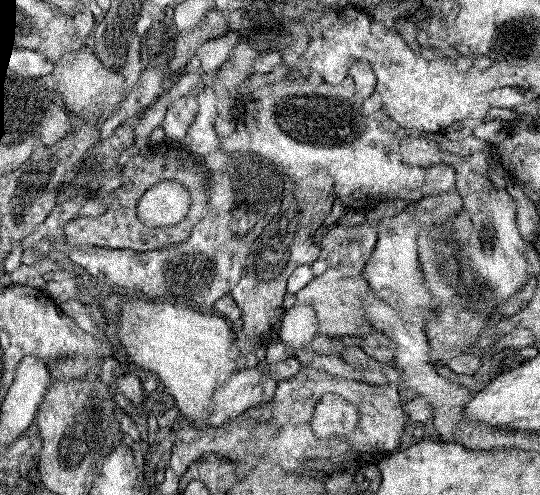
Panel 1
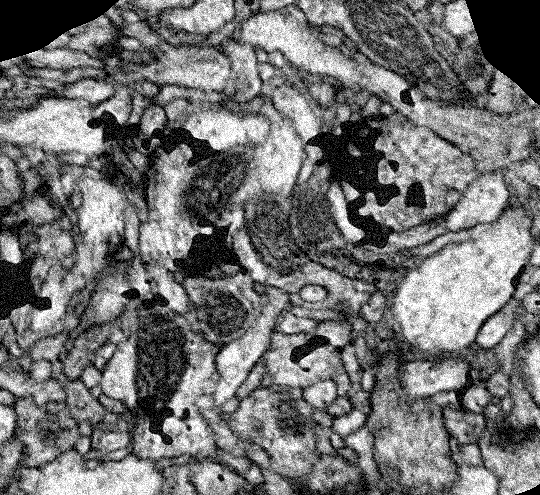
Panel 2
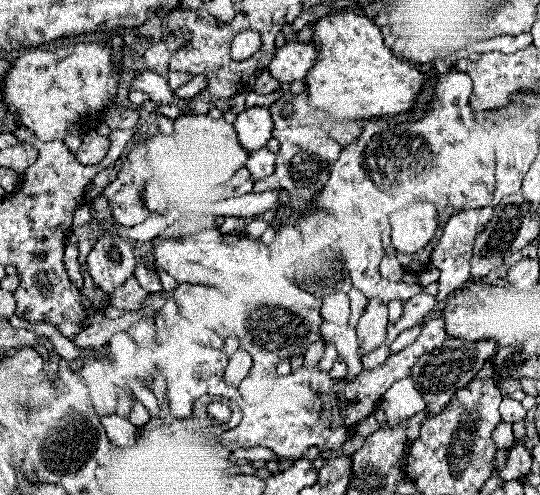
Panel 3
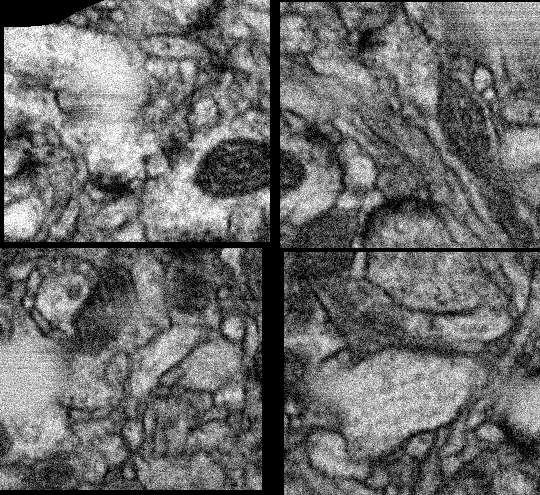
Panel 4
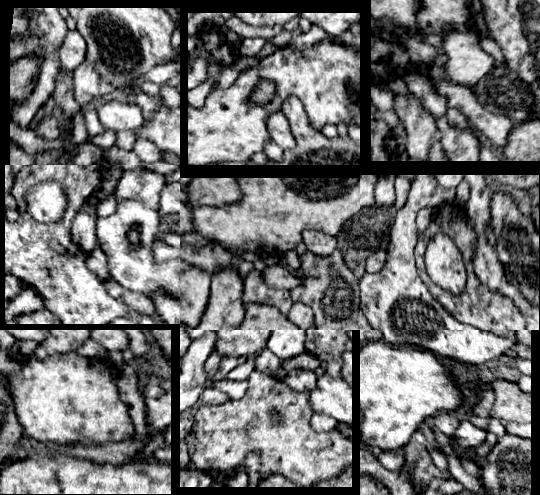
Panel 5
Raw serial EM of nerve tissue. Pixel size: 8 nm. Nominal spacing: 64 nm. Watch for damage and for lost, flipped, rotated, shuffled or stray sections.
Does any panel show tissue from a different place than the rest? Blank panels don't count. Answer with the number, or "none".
none

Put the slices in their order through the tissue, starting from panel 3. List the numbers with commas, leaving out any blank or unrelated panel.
3, 5, 1, 4, 2

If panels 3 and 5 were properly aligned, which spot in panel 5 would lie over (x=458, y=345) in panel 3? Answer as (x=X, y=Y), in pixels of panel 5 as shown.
(x=518, y=117)

